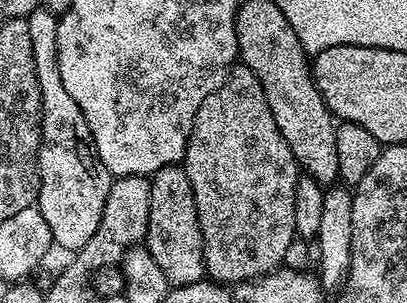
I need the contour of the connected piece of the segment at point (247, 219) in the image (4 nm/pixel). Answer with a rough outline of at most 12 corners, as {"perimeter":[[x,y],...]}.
{"perimeter":[[245,65],[195,111],[183,168],[206,274],[282,268],[299,166]]}

